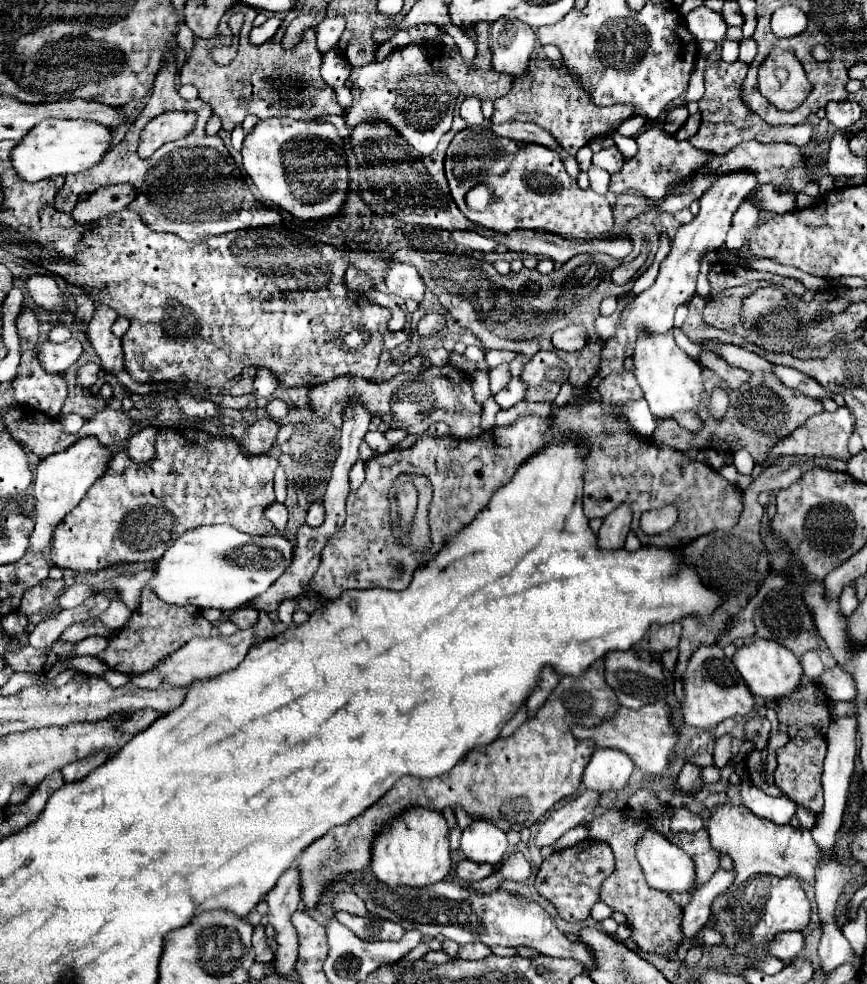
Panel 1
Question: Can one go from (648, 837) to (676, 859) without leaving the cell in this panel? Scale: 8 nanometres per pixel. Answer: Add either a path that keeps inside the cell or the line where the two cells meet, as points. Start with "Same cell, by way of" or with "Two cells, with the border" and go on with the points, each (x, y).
Same cell, by way of (663, 849)

